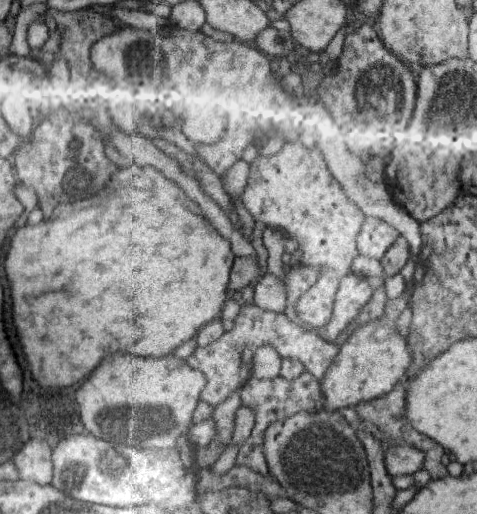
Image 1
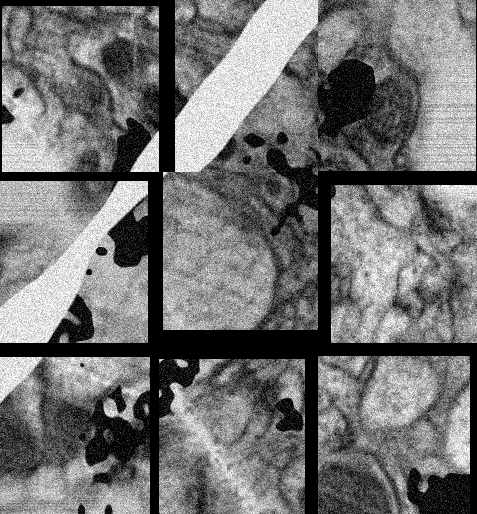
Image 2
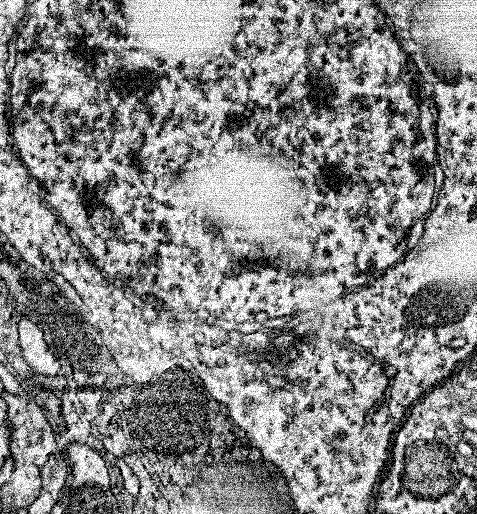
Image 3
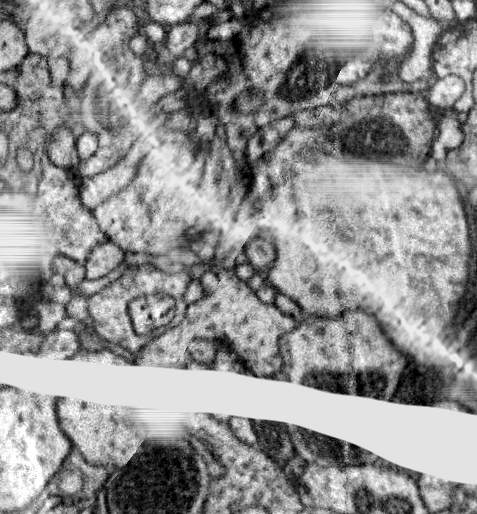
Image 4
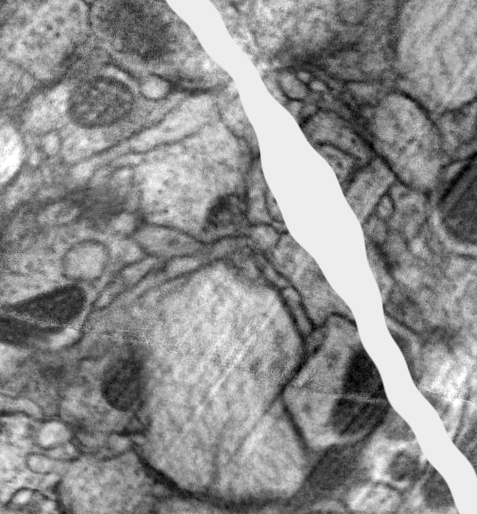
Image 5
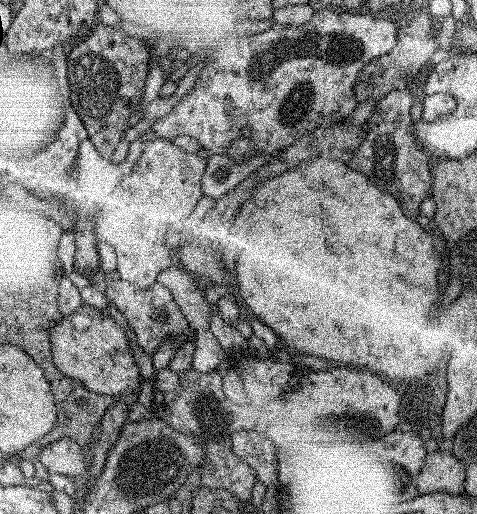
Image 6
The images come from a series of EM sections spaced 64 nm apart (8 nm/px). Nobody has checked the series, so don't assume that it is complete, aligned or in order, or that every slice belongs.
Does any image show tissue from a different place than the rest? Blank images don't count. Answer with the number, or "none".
3

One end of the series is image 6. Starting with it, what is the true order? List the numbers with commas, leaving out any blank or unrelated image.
6, 2, 1, 5, 4

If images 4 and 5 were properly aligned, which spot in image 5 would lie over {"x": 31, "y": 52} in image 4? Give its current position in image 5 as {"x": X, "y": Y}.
{"x": 90, "y": 7}

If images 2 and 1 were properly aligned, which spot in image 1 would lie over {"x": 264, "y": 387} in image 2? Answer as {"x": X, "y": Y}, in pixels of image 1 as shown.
{"x": 242, "y": 348}

